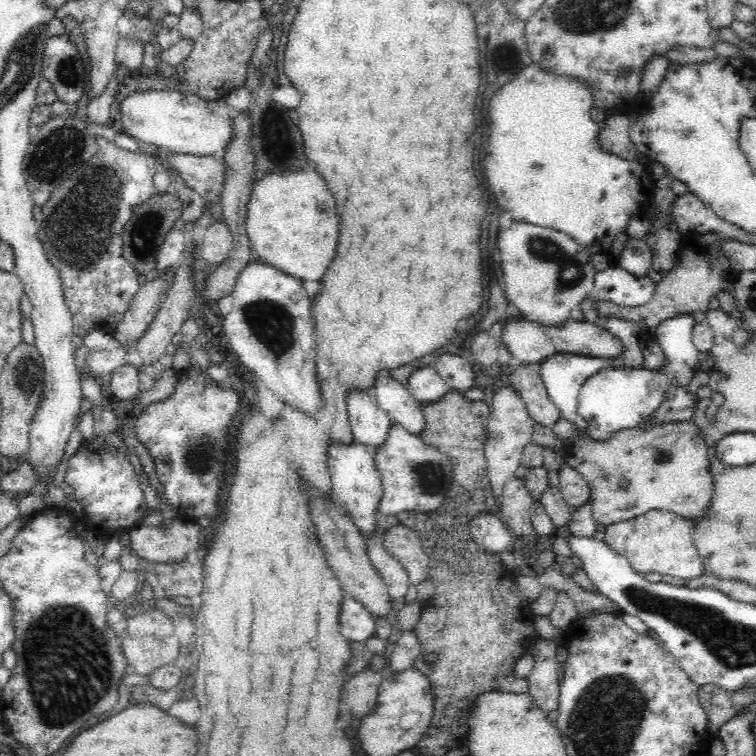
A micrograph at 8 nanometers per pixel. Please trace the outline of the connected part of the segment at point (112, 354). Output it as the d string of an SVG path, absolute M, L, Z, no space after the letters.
M112 345L110 348L99 351L90 351L86 357L86 364L88 367L83 368L83 372L93 374L99 377L101 383L105 386L106 391L109 391L110 381L113 372L126 365L124 357L127 349L121 346Z

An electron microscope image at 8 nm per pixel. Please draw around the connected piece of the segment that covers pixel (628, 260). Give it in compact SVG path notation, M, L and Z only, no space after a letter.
M629 238L617 259L617 266L623 268L634 276L644 276L650 270L652 262L652 251L648 247L646 238Z

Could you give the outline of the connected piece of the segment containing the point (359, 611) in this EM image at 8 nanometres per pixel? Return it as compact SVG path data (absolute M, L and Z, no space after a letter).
M342 598L338 620L342 635L350 642L364 643L375 636L373 615L355 598Z

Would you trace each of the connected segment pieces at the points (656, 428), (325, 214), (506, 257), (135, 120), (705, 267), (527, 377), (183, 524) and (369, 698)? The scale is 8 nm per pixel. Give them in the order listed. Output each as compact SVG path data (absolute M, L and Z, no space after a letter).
M646 420L636 428L614 432L604 442L574 437L567 441L562 456L589 484L593 519L607 527L654 509L674 512L693 522L703 517L714 483L707 449L690 421L651 424Z
M294 169L293 171L267 172L253 183L248 202L245 229L251 248L262 262L268 262L282 272L302 280L320 280L330 266L338 246L338 216L336 204L328 190L328 184L314 170Z
M514 222L508 230L498 234L500 248L500 282L505 291L506 300L518 308L521 316L541 326L556 326L570 319L570 312L579 308L579 304L595 287L598 271L591 263L590 253L580 246L570 235L535 224Z
M173 88L162 91L137 91L126 98L119 98L114 106L113 123L126 135L135 140L166 148L167 152L176 154L192 154L196 156L222 155L233 135L232 119L229 107L224 98L206 100L198 97L193 91L174 91Z
M692 232L682 236L679 242L678 260L674 268L656 284L652 298L642 307L620 307L610 301L598 301L597 315L602 318L622 318L638 323L644 322L651 330L679 314L694 315L697 312L706 312L710 298L718 297L722 290L732 287L733 278L725 278L722 271L729 270L729 262L719 247L719 237L715 232L698 234Z
M518 364L508 374L508 382L524 401L533 422L552 429L561 415L550 401L541 376L528 369L526 364Z
M175 517L167 527L139 523L127 531L130 534L130 548L136 556L153 564L186 559L188 552L199 547L200 527L201 522Z
M370 666L348 679L342 688L342 700L352 716L362 719L374 712L382 680L383 676L378 671L370 669Z

